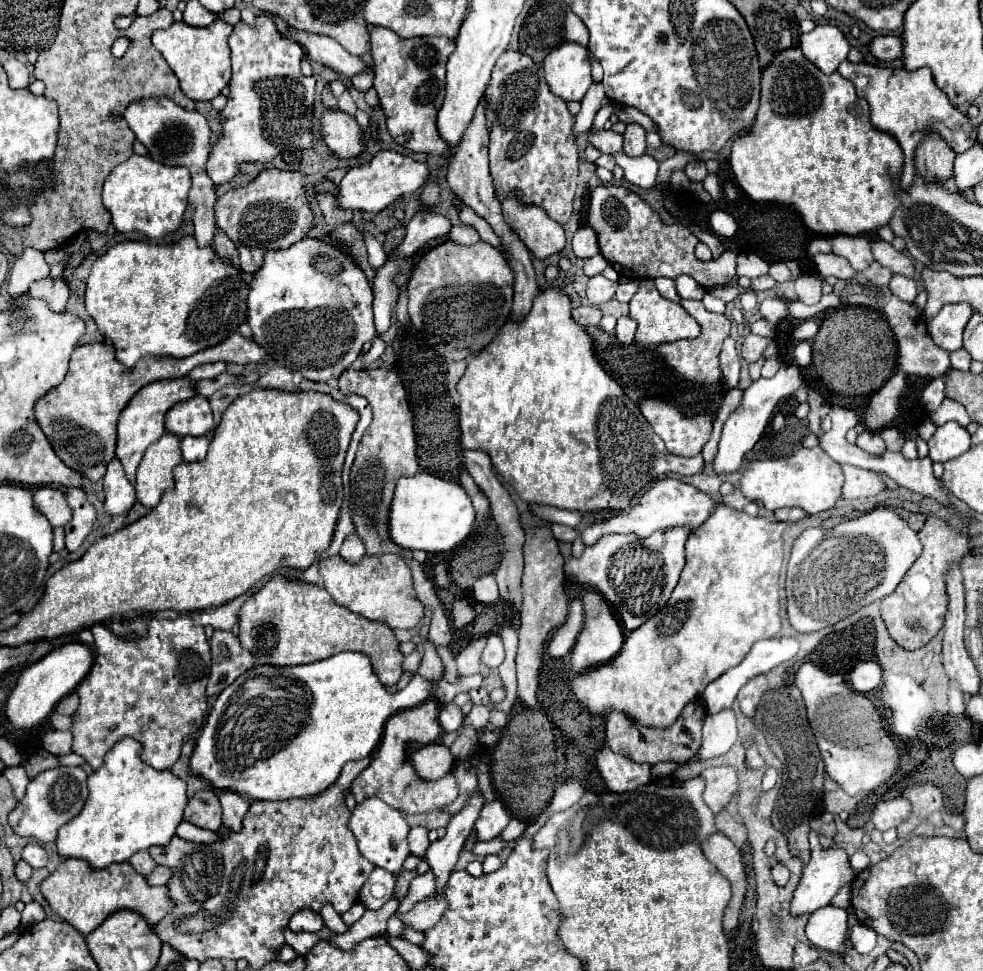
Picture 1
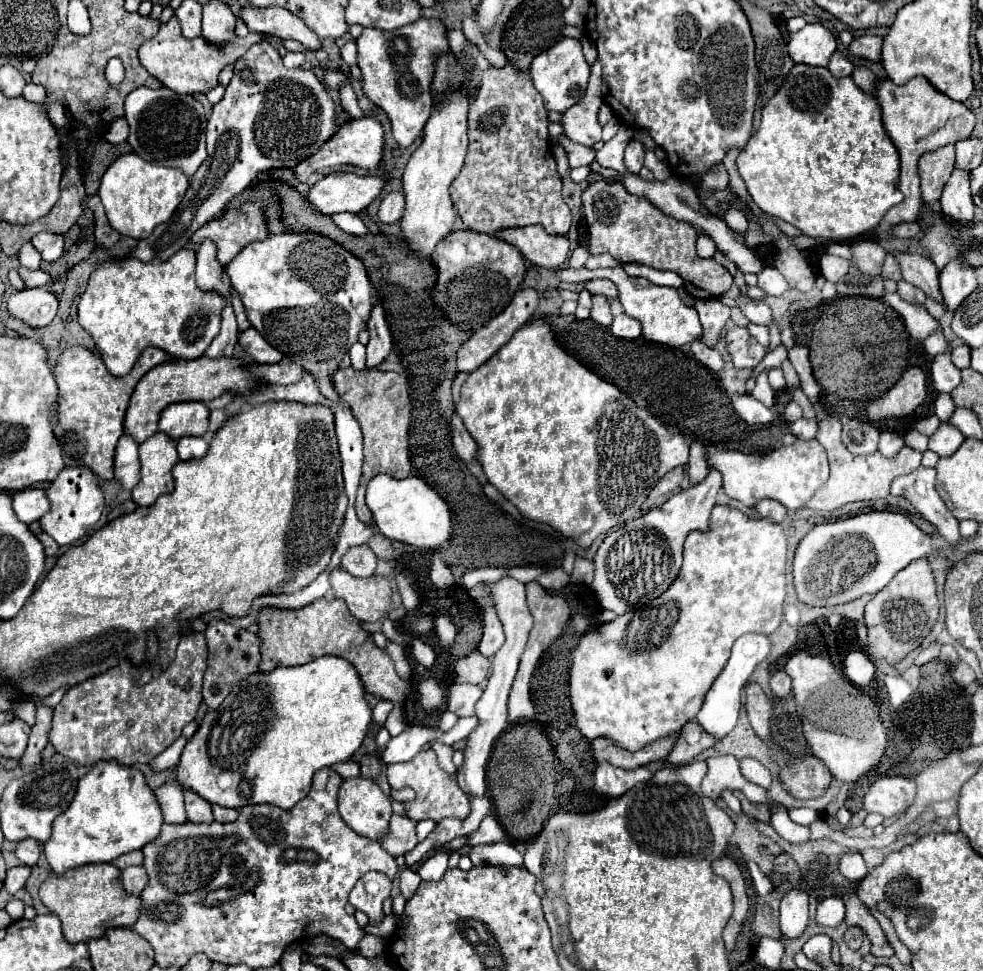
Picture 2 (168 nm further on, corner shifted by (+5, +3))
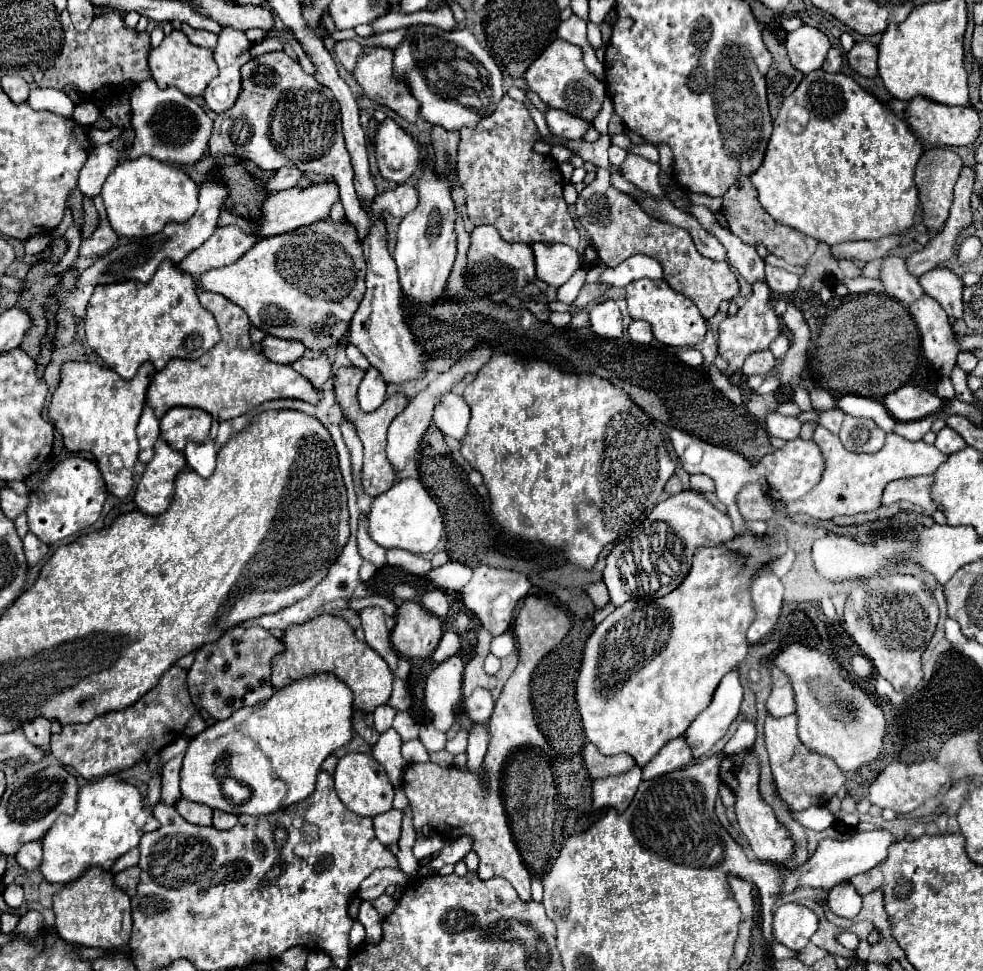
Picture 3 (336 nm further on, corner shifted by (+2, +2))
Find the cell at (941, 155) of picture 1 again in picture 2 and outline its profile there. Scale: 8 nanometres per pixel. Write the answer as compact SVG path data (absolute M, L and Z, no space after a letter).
M944 146L934 152L926 152L918 160L918 172L922 180L922 200L932 206L942 196L950 174L954 170L954 146Z

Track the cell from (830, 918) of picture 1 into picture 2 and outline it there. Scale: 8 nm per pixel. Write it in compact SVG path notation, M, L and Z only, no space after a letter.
M830 896L824 898L818 904L818 912L816 912L816 922L820 926L836 926L844 920L844 902L838 896Z

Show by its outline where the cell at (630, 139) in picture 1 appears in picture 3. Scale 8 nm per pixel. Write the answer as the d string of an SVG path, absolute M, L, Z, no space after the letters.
M627 153L627 159L621 165L623 169L623 177L629 179L631 183L635 183L641 191L651 193L655 197L663 197L663 187L657 181L659 175L659 165L641 157L641 155L633 155Z

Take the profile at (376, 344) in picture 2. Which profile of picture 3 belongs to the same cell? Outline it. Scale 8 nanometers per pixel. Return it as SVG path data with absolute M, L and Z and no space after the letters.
M373 365L365 371L365 377L359 385L359 403L363 411L375 411L385 401L385 387L387 383L379 377L379 369Z

